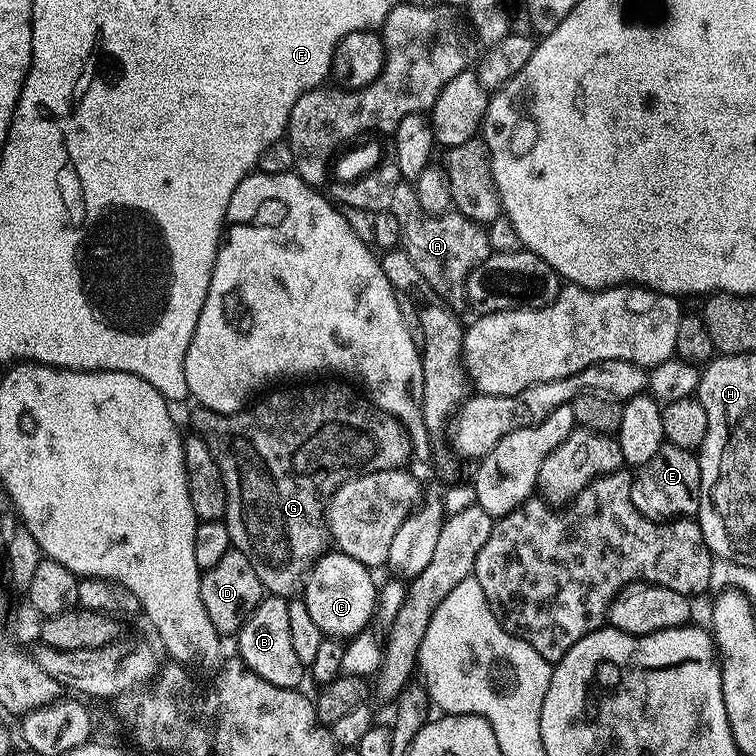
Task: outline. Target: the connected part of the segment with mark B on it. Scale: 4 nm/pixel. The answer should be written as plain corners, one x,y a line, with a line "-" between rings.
265,595
261,604
250,614
248,621
240,627
239,659
244,665
266,682
274,682
274,686
299,689
300,683
306,680
306,665
298,662
298,654
290,639
290,610
288,600
282,596

